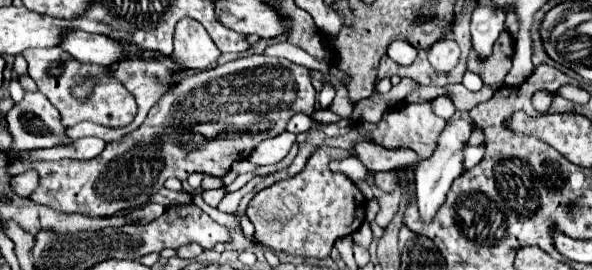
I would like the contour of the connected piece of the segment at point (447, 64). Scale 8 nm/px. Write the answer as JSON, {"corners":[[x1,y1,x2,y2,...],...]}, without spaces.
{"corners":[[444,39,444,41,436,41,430,49,428,49,428,59,432,63,432,67,440,73,448,73,456,67,460,57,460,49,456,45,456,41,452,39]]}

